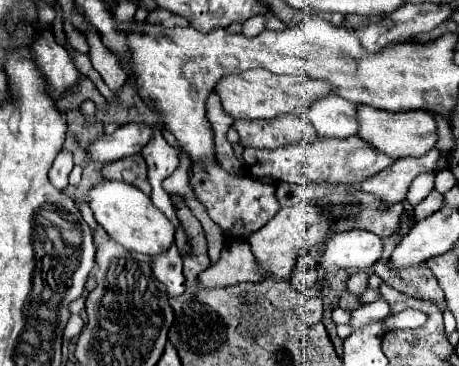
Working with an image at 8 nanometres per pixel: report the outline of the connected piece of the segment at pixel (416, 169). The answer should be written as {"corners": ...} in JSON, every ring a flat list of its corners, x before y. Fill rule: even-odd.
{"corners":[[434,147,419,158,399,158,389,168,381,170,379,174,375,174,371,180,367,180,363,184,357,184,353,188,359,188,363,192,371,192,371,194,379,196,385,202,385,206,395,204,395,202,401,202,401,200,405,200,407,188,409,188,411,180,417,174,437,170,437,168,431,168,432,166,436,167,436,161,438,161,437,156,433,154,442,153],[426,158,427,163,425,167]]}

